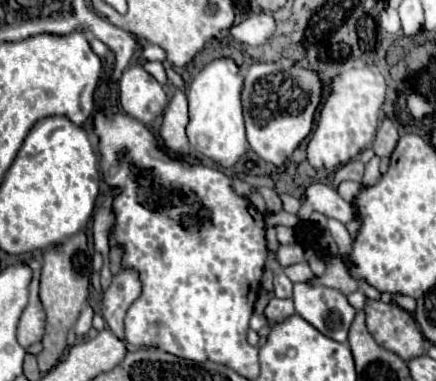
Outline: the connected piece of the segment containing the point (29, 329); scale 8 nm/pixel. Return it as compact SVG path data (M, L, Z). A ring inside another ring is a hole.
M30 259L28 265L34 265L34 281L30 285L30 301L20 317L18 323L18 343L26 349L42 339L46 313L42 309L42 303L38 299L38 277L40 277L40 263L36 259Z

